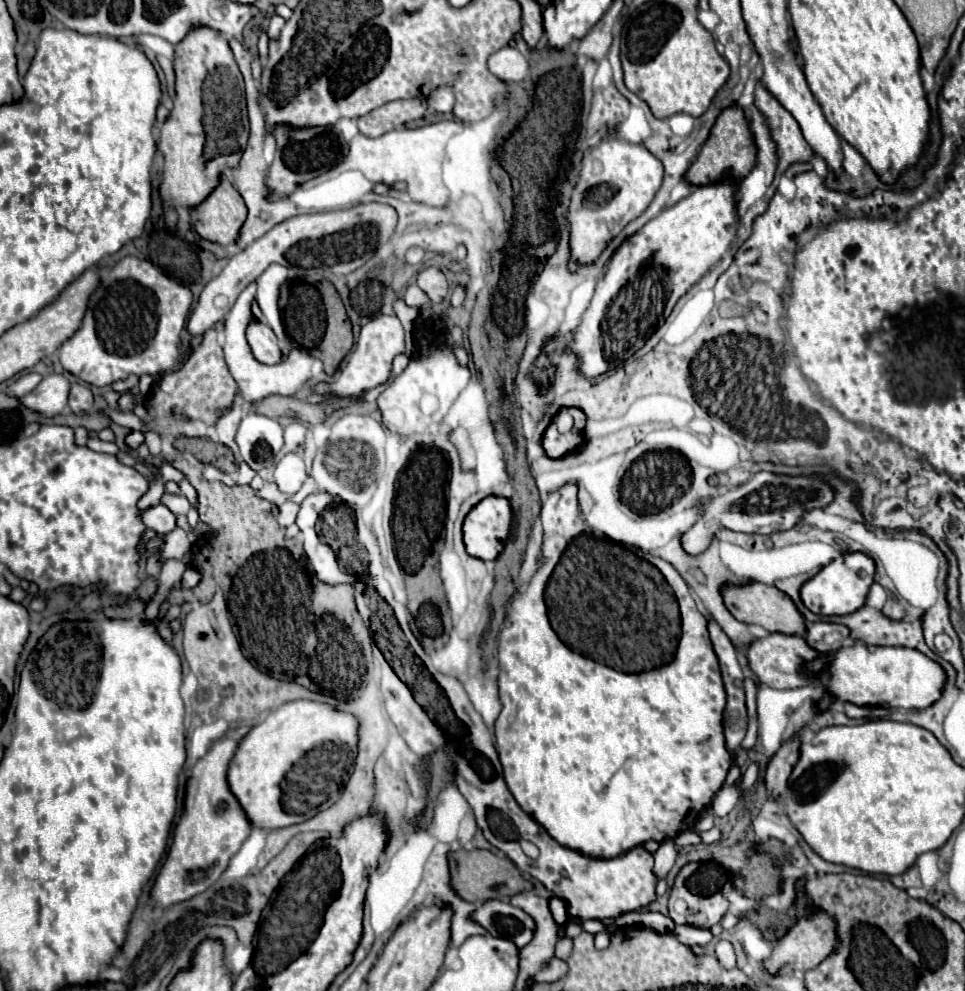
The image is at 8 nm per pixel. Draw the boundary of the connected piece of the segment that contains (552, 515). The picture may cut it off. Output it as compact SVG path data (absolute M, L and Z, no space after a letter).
M566 483L548 493L542 503L540 519L544 525L544 543L539 558L543 562L528 583L528 589L520 597L514 597L512 625L498 637L498 685L504 709L496 721L494 735L506 785L520 807L562 847L584 851L584 855L596 855L596 859L612 859L612 855L620 855L620 851L628 851L628 847L638 847L650 839L660 843L676 837L688 813L700 815L710 807L714 795L724 785L728 769L736 761L736 753L726 747L724 739L722 711L726 707L726 691L718 657L708 635L708 619L698 611L688 585L670 563L660 557L648 559L660 569L680 603L682 639L676 659L670 665L624 675L576 655L550 627L544 589L566 547L586 533L586 525L578 519L576 491L576 483Z

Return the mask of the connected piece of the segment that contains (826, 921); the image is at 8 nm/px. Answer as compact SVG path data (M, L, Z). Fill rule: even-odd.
M814 911L808 917L802 917L780 941L774 943L774 953L764 961L764 969L770 973L792 973L792 971L808 971L820 965L832 951L836 949L836 921L826 911Z

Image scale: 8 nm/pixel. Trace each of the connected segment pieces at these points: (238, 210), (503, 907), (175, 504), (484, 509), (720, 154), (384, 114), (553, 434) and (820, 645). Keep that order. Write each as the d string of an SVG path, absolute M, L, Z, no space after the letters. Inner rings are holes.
M220 175L220 187L204 203L188 209L188 213L198 235L220 245L234 243L246 219L242 197L224 175Z
M498 899L486 901L482 907L478 907L474 913L474 919L490 935L506 937L514 941L520 949L532 941L536 931L536 923L528 913Z
M164 493L162 503L176 515L178 525L180 525L182 529L188 529L188 525L186 525L186 513L188 513L188 509L190 509L190 503L188 503L186 497L184 497L184 495L168 495L168 493Z
M486 497L474 505L462 525L468 555L482 561L494 561L506 545L510 523L512 509L508 499Z
M730 105L722 109L722 113L718 115L708 141L704 143L692 167L688 169L688 181L692 185L710 185L724 179L734 179L740 183L750 173L754 163L756 163L756 145L744 109L740 105Z
M408 99L408 101L390 101L368 115L360 117L358 129L366 137L380 137L400 125L404 125L410 119L420 119L426 113L426 105L420 99Z
M573 408L574 426L570 433L562 435L558 433L556 425L550 423L544 433L542 433L542 447L546 451L548 457L562 457L574 449L580 447L580 432L583 430L586 423L586 416L583 411Z
M810 623L806 631L806 641L820 653L836 653L842 647L842 639L848 637L848 627L838 623Z

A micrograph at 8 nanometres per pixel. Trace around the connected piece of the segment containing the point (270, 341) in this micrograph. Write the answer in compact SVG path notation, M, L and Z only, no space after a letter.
M252 319L250 325L248 325L248 331L246 331L246 339L248 339L248 345L250 345L254 357L260 363L264 363L264 365L280 363L282 353L278 349L276 335L266 323L260 323L260 321Z

